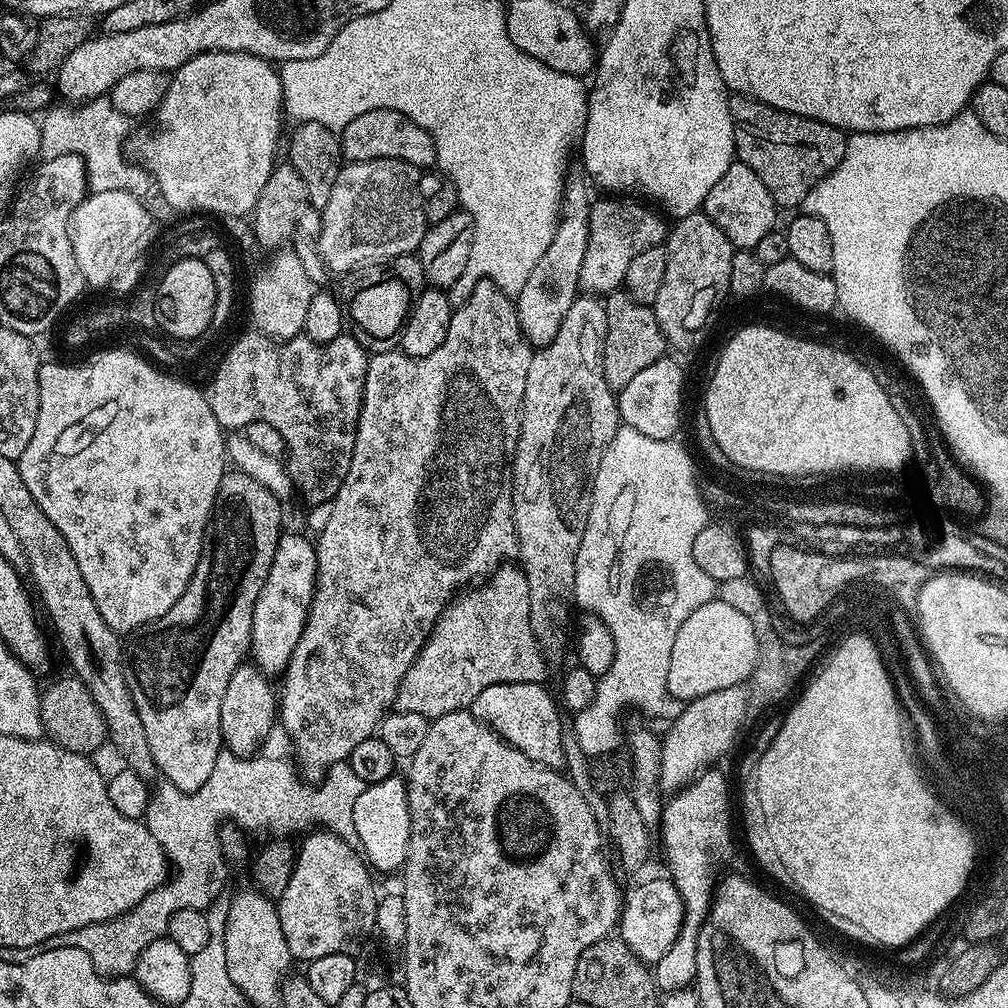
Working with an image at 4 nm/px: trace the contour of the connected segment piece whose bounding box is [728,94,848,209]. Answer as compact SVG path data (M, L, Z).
M739 94L733 95L729 99L728 105L734 126L735 159L739 163L750 166L750 170L754 170L754 174L758 174L758 178L762 178L766 190L770 190L770 194L776 199L777 205L781 209L792 208L795 204L796 207L803 205L806 194L810 194L812 187L823 176L833 172L838 166L838 162L842 162L842 158L846 154L848 136L842 128L835 128L798 114L783 112L774 106Z

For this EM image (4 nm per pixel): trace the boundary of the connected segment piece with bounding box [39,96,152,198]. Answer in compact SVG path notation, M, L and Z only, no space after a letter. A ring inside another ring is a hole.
M103 96L98 99L85 101L77 105L76 110L62 110L53 107L41 117L40 126L40 153L43 159L50 157L61 157L62 154L74 153L84 159L84 165L87 166L87 176L89 189L92 192L101 192L102 190L126 190L138 197L145 197L146 192L151 191L151 176L145 171L143 165L135 164L133 161L128 162L124 158L122 148L124 140L130 130L131 121L129 117L124 116L112 106L111 99Z

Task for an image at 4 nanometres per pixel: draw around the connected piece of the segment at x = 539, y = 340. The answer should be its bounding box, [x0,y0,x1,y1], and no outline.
[514,179,590,349]

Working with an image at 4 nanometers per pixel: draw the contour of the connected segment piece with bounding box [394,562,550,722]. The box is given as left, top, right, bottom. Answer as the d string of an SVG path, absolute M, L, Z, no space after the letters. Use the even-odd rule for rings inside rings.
M508 562L481 584L481 588L461 591L444 609L410 670L406 670L406 678L402 678L395 711L422 714L431 722L442 714L471 709L474 698L486 686L547 681L550 664L530 626L530 586L523 571Z

